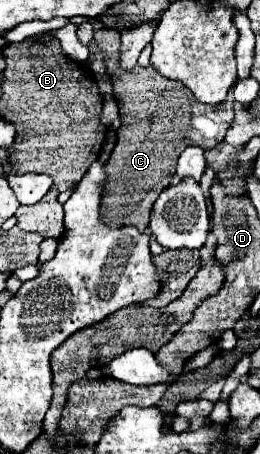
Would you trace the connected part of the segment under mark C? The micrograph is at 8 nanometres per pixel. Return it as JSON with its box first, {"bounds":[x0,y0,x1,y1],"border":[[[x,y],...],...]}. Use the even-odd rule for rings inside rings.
{"bounds":[94,29,234,231],"border":[[[98,29],[94,33],[94,43],[104,51],[106,69],[118,81],[116,101],[122,117],[116,147],[106,163],[108,181],[102,193],[102,219],[106,219],[106,223],[112,227],[136,225],[140,231],[144,231],[148,227],[154,201],[158,199],[160,191],[170,185],[176,173],[176,163],[182,151],[192,145],[214,149],[224,141],[224,135],[234,119],[234,97],[230,91],[230,99],[226,99],[226,103],[204,105],[195,99],[186,85],[172,79],[162,79],[152,65],[146,69],[136,65],[130,71],[120,71],[120,35],[116,31]]]}

